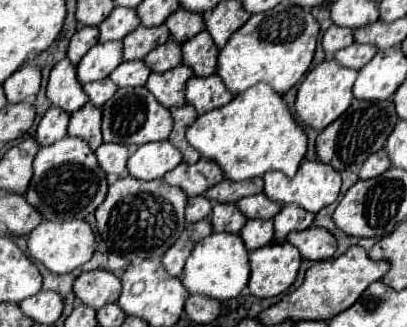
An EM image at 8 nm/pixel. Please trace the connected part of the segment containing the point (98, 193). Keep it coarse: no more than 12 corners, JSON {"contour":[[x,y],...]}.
{"contour":[[85,139],[33,161],[27,201],[51,221],[85,219],[107,179]]}

